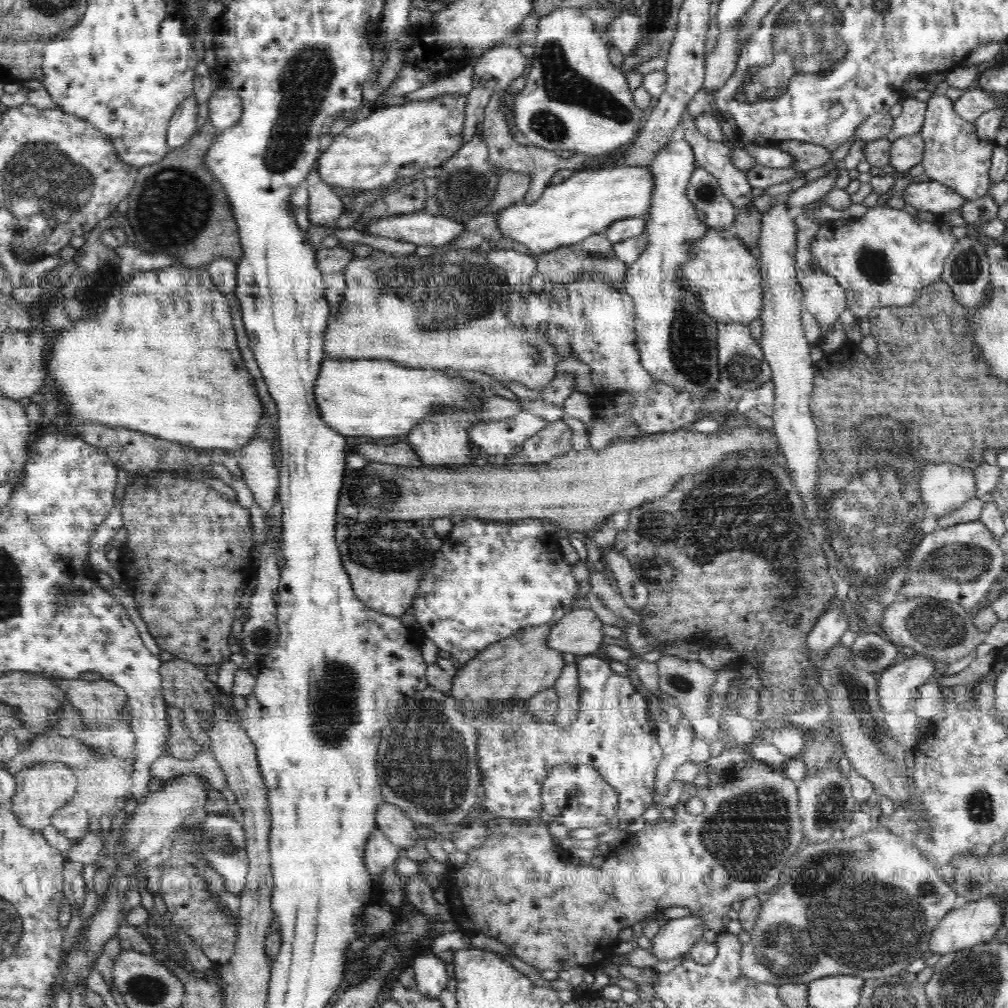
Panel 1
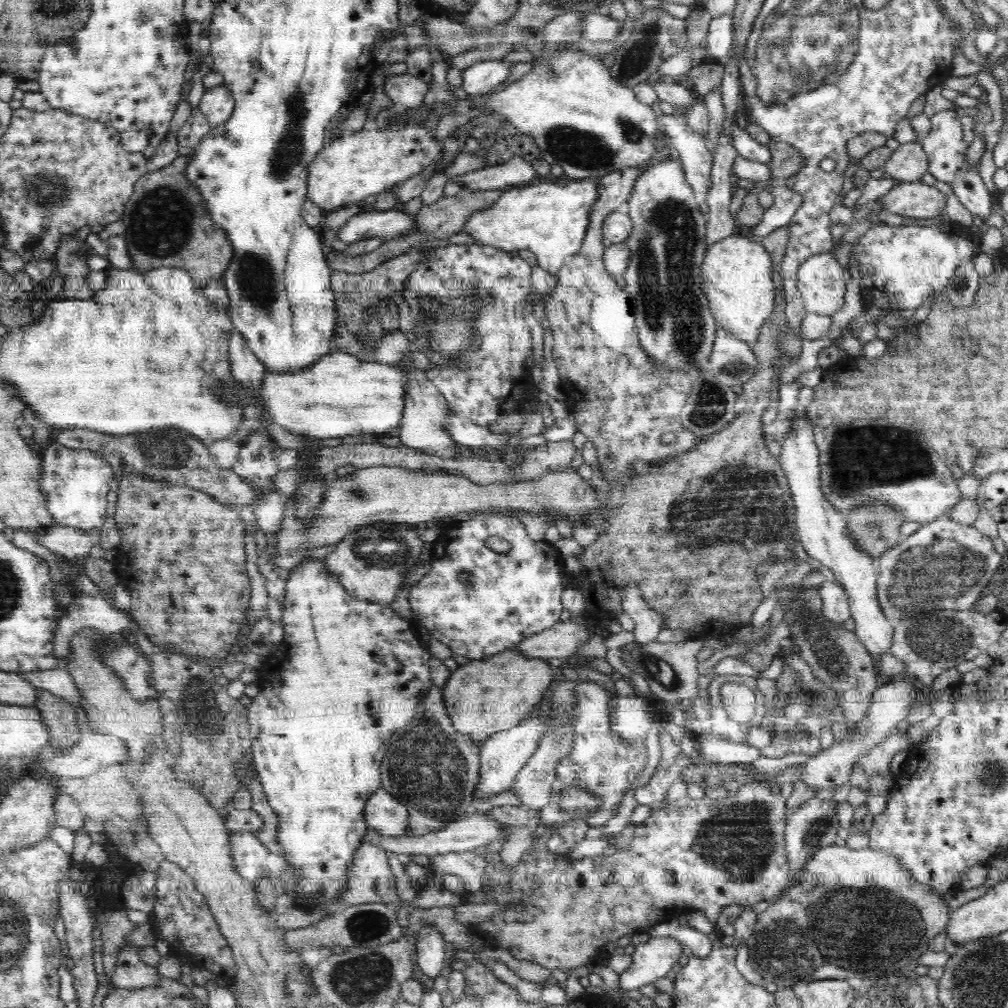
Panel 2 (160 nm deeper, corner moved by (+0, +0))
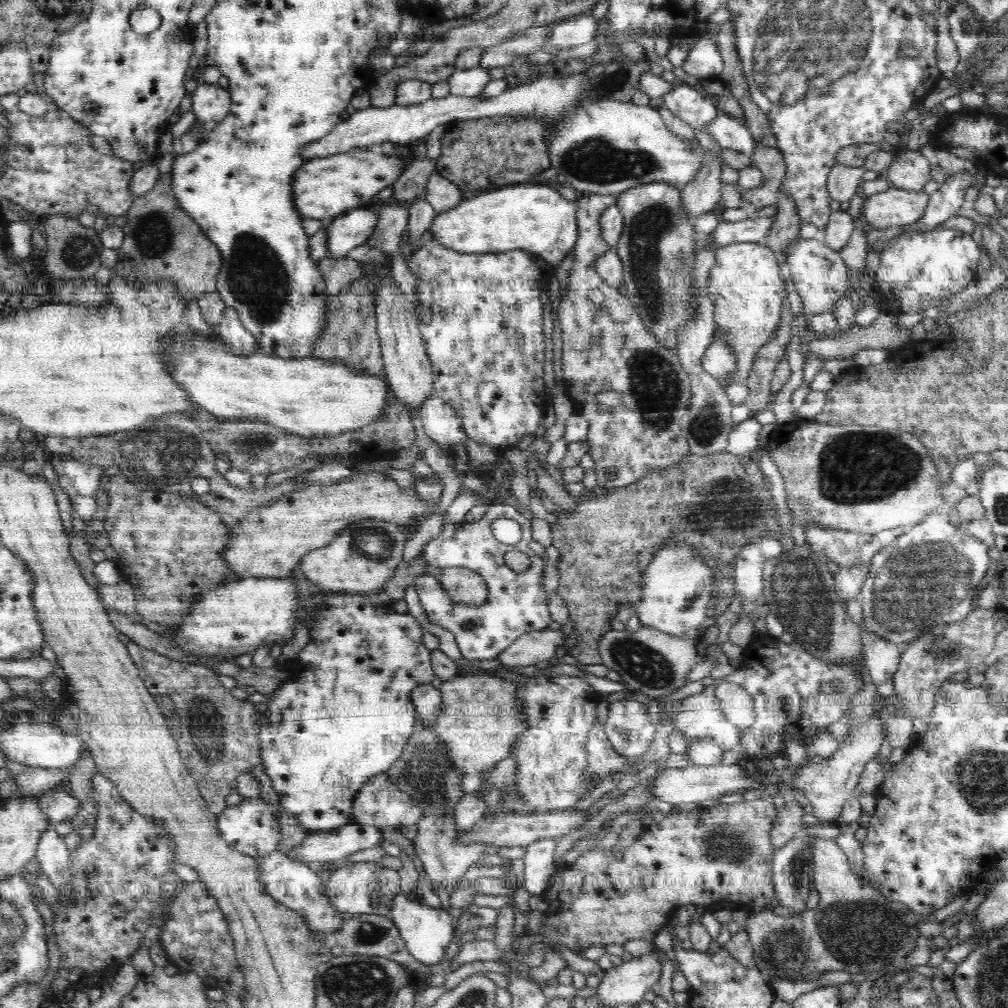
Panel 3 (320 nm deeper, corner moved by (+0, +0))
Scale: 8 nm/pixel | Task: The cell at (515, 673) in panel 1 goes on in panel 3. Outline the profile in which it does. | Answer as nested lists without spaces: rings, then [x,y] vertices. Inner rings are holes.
[[[492,672],[461,674],[444,681],[440,689],[441,708],[434,721],[434,733],[443,742],[443,748],[453,768],[459,774],[486,772],[500,760],[504,760],[515,744],[516,737],[528,730],[528,717],[518,701],[518,688],[522,685],[495,676]]]

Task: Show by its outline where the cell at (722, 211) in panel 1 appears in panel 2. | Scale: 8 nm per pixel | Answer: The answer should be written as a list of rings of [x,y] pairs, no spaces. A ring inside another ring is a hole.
[[[662,115],[659,123],[669,138],[669,144],[679,154],[692,191],[707,193],[712,185],[713,155],[707,149],[705,138],[690,128],[683,116]]]

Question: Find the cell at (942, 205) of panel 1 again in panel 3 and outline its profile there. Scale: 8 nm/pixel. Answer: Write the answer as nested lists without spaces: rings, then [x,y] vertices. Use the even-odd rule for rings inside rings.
[[[892,187],[865,199],[864,218],[871,230],[884,231],[890,227],[912,225],[926,212],[930,196]]]

